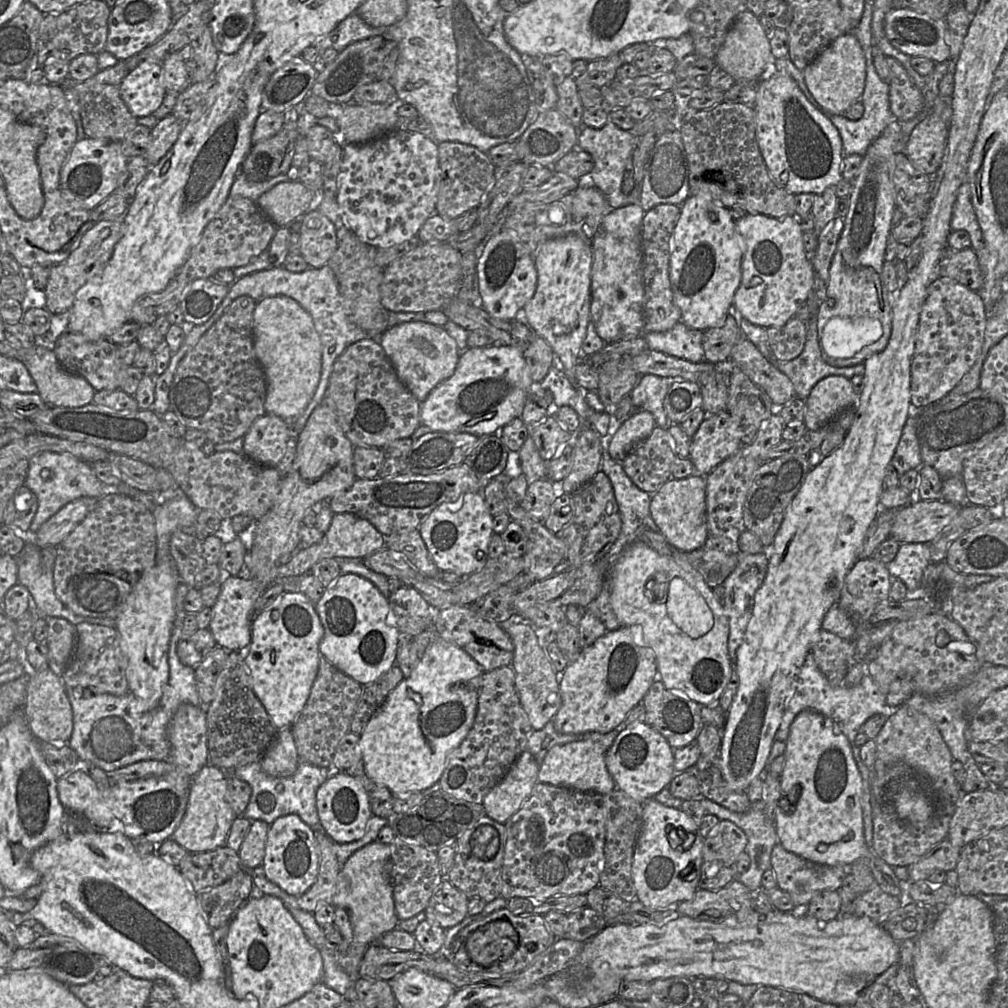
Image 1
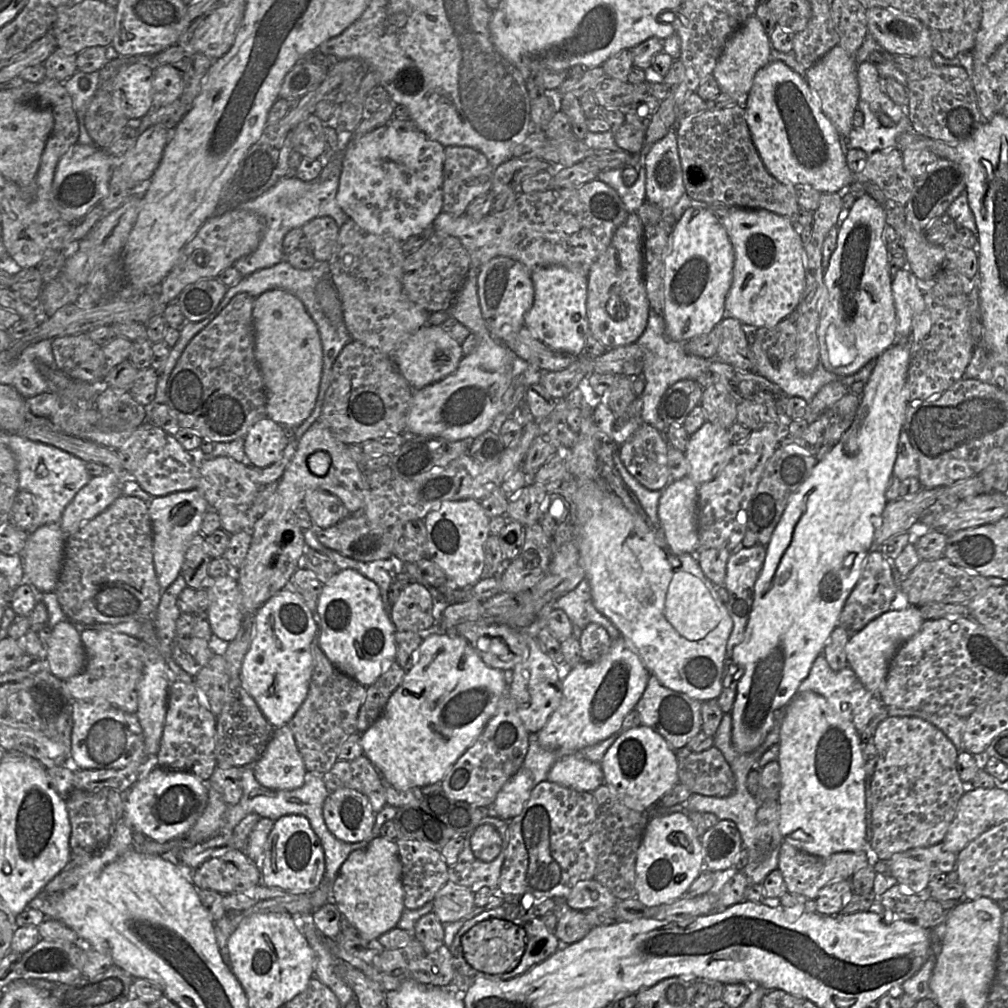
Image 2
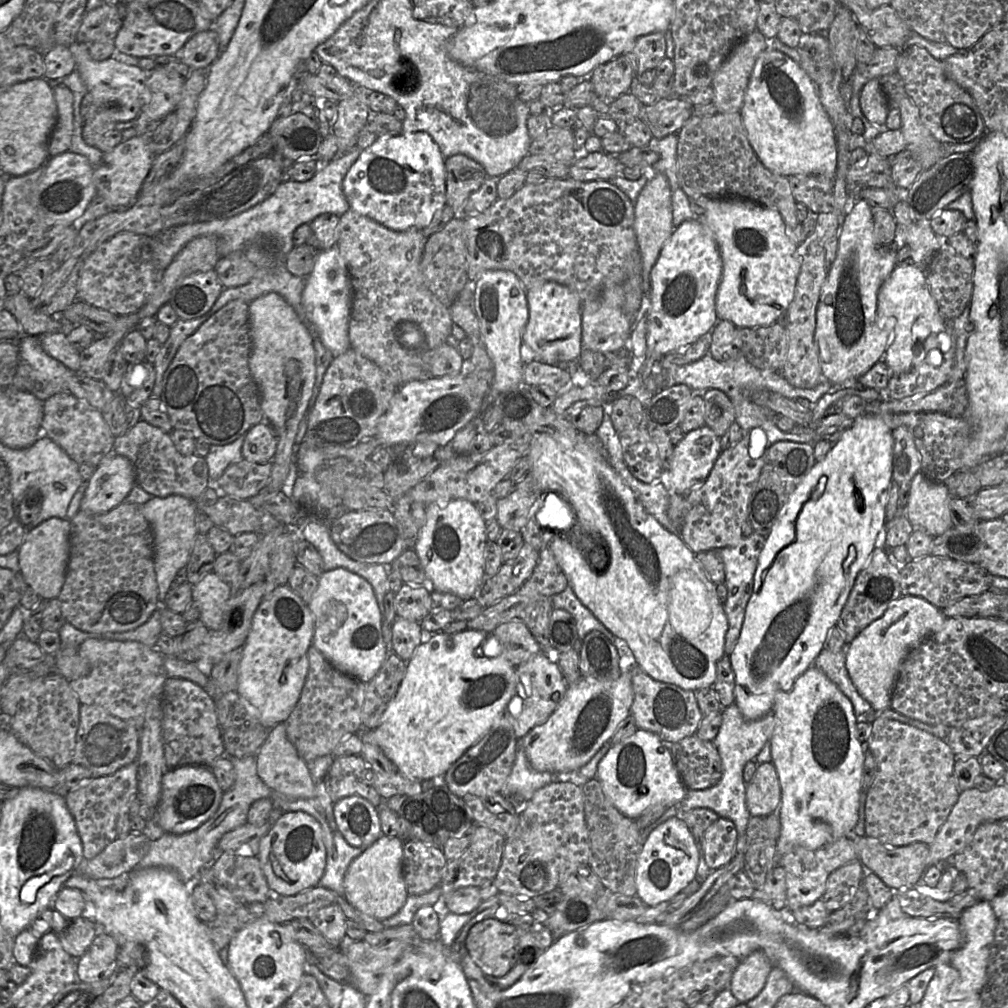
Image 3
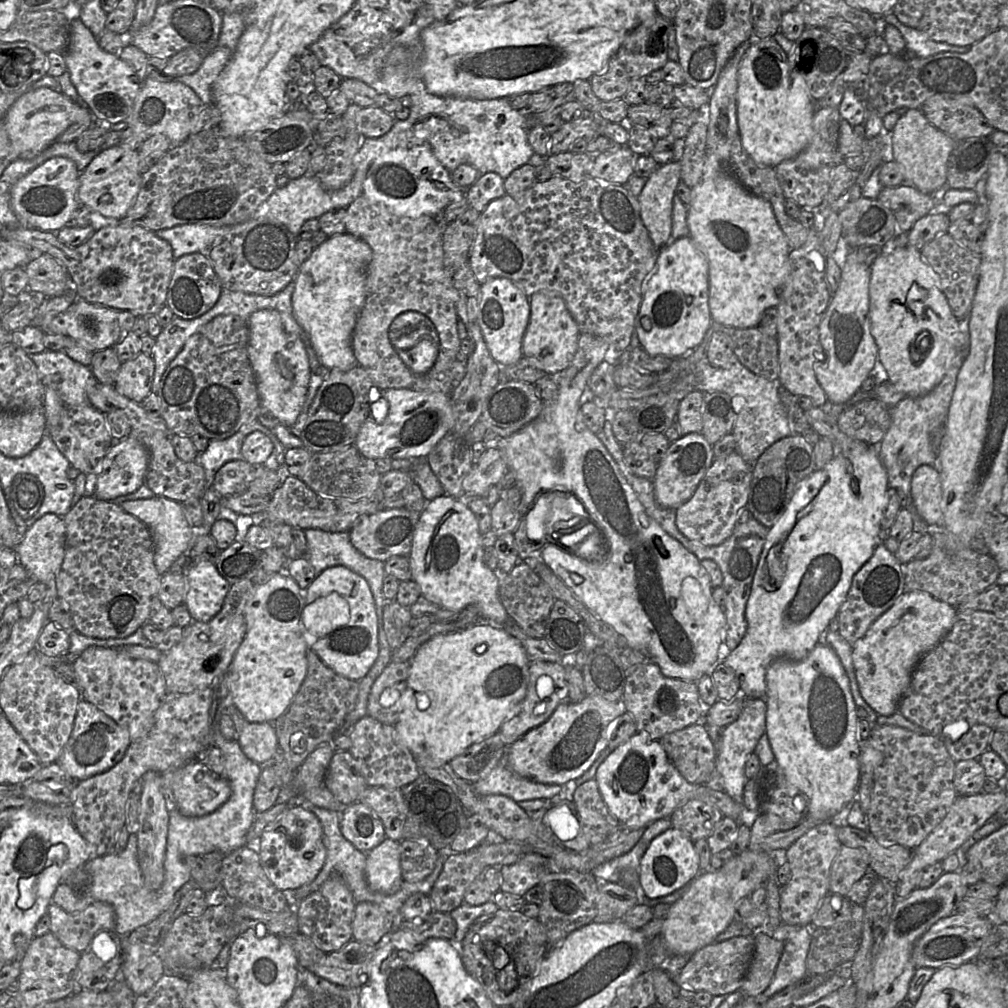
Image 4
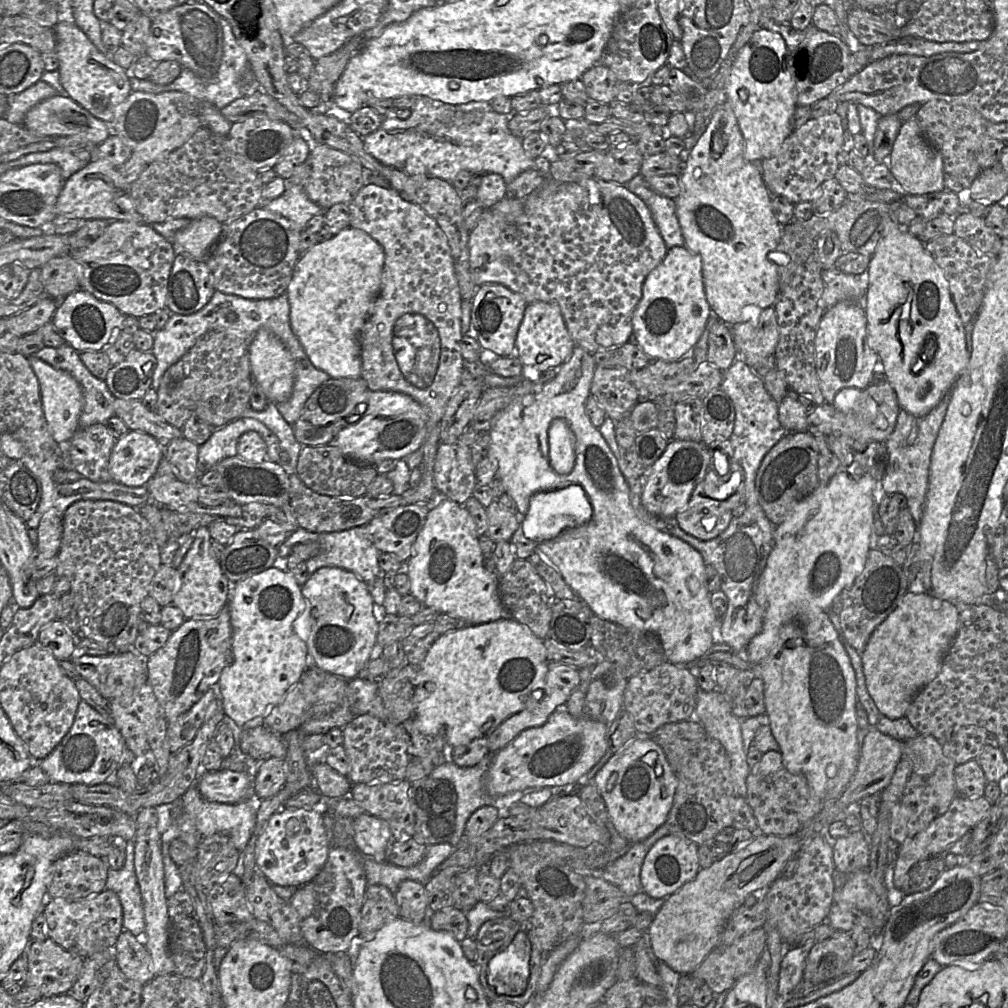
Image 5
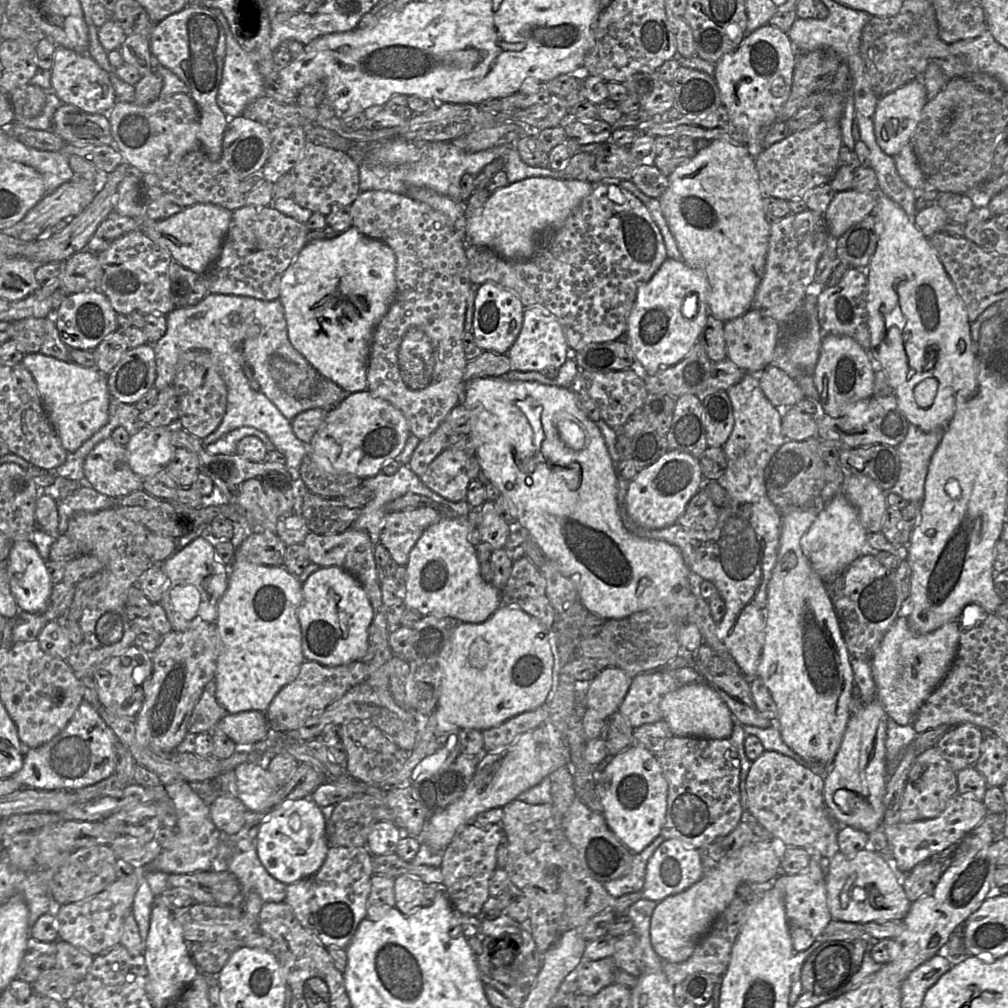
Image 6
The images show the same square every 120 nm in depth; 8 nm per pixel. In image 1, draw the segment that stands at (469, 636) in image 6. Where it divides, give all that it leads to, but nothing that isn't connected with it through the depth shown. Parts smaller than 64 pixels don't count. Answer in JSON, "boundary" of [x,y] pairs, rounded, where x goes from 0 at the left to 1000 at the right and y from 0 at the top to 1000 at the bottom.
{"boundary":[[[431,628],[408,670],[384,690],[357,729],[357,750],[365,772],[397,793],[404,793],[410,786],[419,786],[436,776],[445,748],[461,733],[469,719],[475,673],[479,668],[475,659],[460,645]]]}

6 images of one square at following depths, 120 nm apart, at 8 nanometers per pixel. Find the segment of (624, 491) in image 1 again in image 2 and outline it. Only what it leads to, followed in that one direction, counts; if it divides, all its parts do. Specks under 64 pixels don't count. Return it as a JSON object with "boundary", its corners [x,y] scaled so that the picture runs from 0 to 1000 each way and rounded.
{"boundary":[[[611,443],[611,447],[608,450],[608,457],[618,478],[629,490],[638,508],[643,513],[645,525],[651,531],[657,531],[657,524],[652,510],[653,498],[657,487],[647,487],[637,482],[618,461],[614,453],[613,443]]]}

